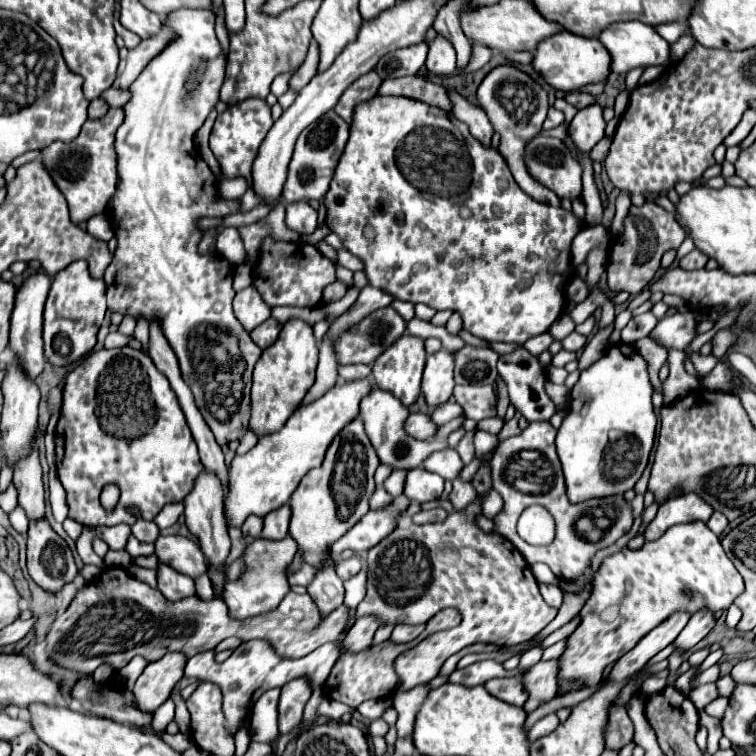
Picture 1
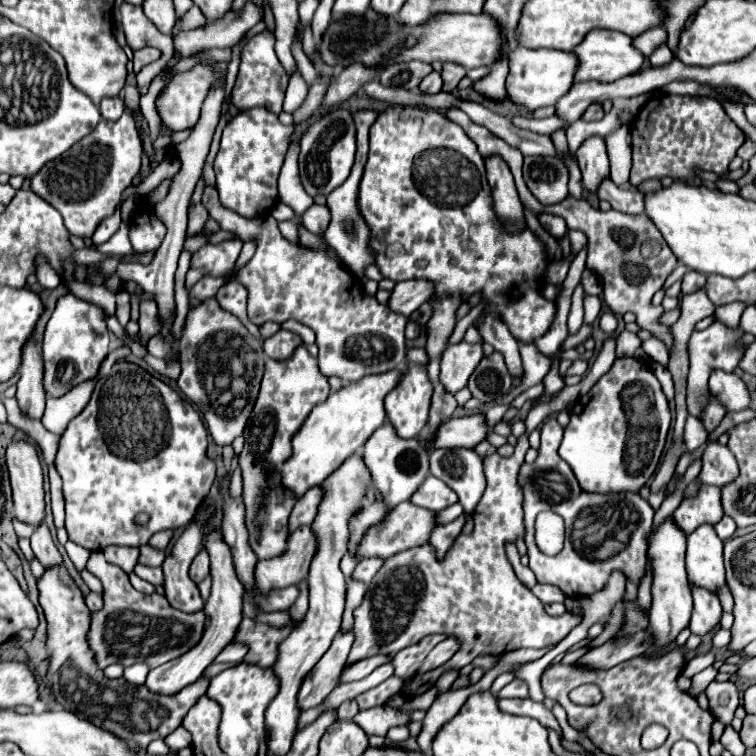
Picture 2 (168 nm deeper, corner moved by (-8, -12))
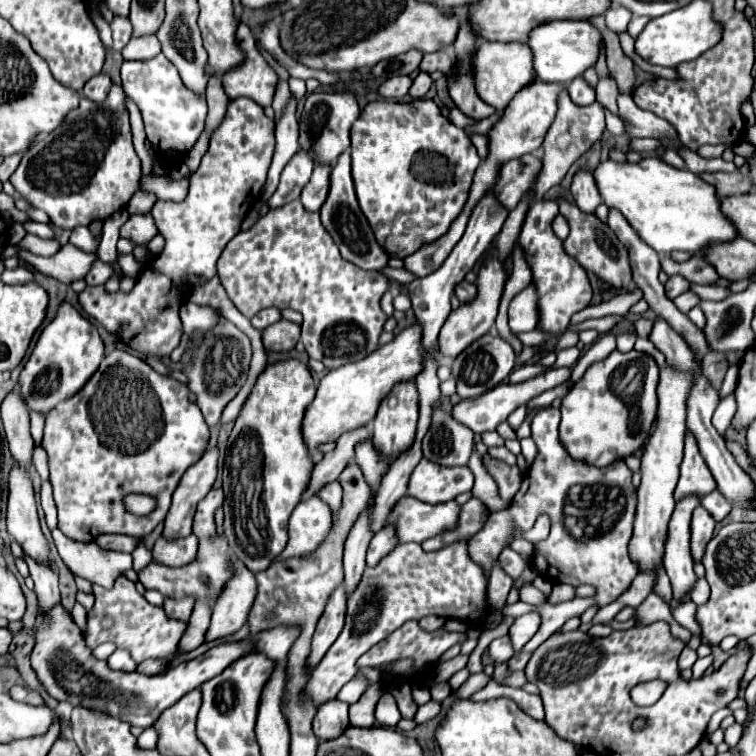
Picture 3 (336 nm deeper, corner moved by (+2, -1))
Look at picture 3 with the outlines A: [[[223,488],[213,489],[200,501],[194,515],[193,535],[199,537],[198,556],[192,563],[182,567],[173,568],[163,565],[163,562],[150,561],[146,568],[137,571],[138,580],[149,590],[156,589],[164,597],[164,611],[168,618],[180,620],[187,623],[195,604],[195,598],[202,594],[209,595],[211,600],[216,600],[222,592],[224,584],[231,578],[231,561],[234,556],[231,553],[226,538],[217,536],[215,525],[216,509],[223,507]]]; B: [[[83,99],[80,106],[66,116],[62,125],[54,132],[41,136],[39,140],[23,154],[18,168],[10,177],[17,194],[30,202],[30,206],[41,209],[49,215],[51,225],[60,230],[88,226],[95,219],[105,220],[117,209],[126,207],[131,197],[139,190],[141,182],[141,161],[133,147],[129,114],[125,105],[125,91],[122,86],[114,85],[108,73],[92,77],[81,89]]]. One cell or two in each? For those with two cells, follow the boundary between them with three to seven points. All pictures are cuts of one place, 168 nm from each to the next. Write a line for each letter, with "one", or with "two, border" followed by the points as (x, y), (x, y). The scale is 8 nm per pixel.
A: two, border (165, 597), (167, 595), (180, 597), (186, 594), (192, 594), (195, 597)
B: two, border (112, 83), (107, 97), (102, 102), (96, 103), (87, 97), (83, 98)

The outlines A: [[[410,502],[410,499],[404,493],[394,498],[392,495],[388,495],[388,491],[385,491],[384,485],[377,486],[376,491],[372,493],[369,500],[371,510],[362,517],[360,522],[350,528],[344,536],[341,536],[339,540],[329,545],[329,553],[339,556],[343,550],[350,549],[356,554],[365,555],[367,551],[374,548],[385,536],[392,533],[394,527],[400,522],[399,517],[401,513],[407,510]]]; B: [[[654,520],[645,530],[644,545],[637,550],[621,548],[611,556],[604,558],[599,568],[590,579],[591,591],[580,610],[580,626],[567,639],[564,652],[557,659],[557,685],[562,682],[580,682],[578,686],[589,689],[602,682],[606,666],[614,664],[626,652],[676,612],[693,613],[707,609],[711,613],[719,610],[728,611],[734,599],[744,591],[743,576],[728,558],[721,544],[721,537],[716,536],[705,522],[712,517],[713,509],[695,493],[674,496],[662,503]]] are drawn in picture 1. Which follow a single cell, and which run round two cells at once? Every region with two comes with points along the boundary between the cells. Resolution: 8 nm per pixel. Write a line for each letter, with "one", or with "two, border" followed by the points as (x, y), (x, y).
A: two, border (394, 498), (384, 508), (371, 509)
B: two, border (704, 522), (693, 521), (675, 524), (670, 526), (656, 539), (646, 541)

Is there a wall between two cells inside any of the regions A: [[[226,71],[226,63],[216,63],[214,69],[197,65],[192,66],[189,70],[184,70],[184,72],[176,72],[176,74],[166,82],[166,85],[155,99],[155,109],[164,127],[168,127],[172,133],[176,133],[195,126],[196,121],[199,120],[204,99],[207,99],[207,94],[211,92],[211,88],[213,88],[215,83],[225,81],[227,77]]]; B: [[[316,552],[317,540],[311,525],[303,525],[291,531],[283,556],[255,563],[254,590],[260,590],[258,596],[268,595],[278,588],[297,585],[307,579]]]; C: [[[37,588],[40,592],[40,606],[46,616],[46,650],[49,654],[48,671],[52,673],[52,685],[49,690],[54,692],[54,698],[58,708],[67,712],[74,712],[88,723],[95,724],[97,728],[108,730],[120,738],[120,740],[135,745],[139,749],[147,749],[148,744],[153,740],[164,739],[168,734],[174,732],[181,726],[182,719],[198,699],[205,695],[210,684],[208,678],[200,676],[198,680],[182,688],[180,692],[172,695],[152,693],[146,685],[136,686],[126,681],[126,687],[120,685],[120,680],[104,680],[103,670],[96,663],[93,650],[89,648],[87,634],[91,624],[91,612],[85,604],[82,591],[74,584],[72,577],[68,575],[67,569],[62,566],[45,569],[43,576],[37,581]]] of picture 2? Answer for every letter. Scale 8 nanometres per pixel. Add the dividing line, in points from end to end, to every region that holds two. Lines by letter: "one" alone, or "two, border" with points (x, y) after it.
A: one
B: one
C: one

